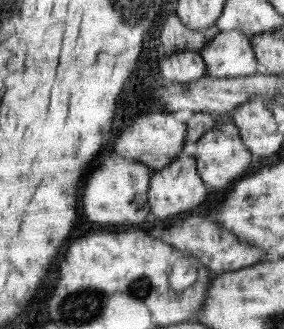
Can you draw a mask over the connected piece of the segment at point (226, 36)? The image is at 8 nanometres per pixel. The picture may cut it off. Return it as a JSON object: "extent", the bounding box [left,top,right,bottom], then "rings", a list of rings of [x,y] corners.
{"extent":[200,30,256,79],"rings":[[[238,30],[220,31],[200,52],[206,75],[218,79],[234,79],[256,74],[255,53],[251,38]]]}

